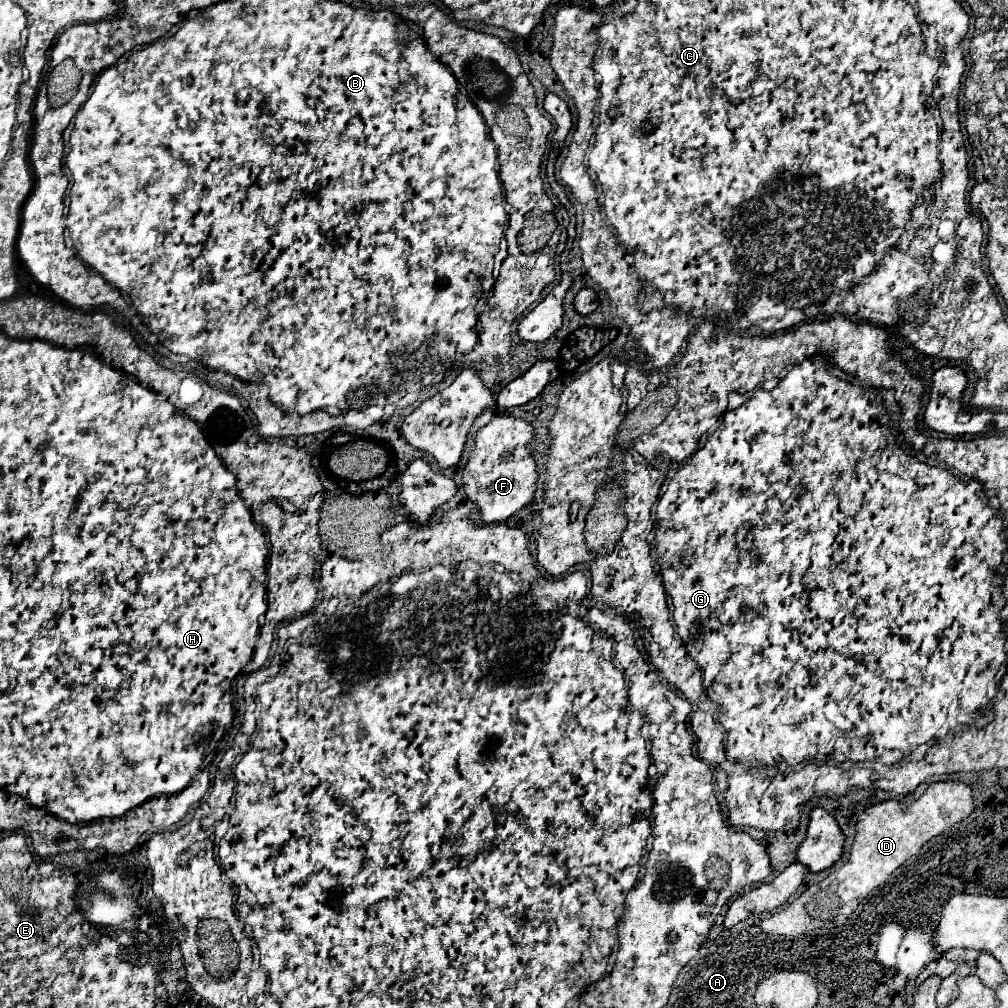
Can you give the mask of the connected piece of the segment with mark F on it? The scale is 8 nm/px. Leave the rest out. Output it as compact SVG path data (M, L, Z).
M497 416L475 432L475 448L463 468L463 490L477 506L479 522L503 522L533 500L533 492L537 490L537 474L529 448L531 440L533 428L525 420L513 416Z

